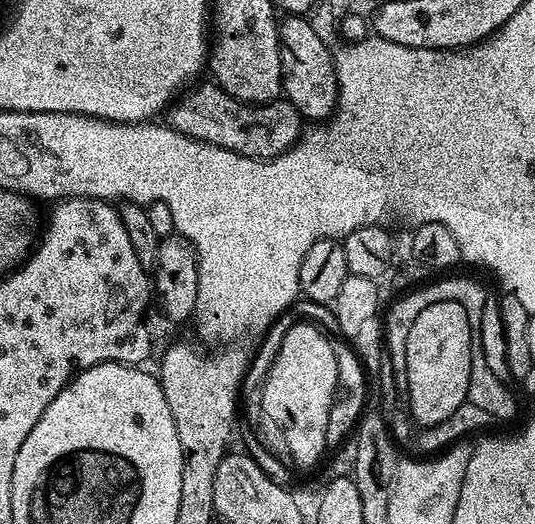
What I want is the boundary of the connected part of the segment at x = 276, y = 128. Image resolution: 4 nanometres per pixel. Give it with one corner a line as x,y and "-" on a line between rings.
207,80
204,86
198,86
194,87
196,90
192,94
184,93
178,99
177,104
170,107
169,124
177,132
195,138
199,142
209,142
211,145
220,146
229,152
237,152
242,158
266,160
285,153
294,142
299,141
299,136
305,129
305,119
292,102
276,100
266,104
248,104
238,102
233,96
229,96
229,92
216,86
214,81

